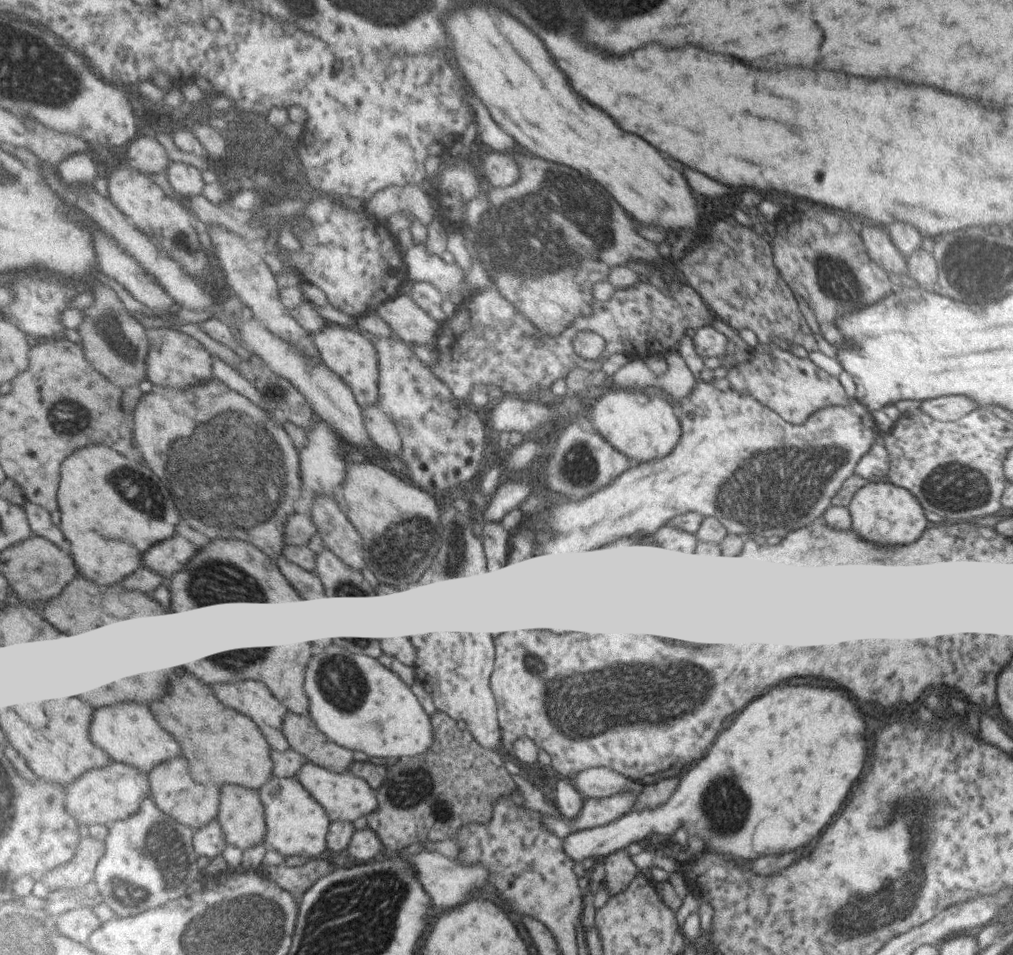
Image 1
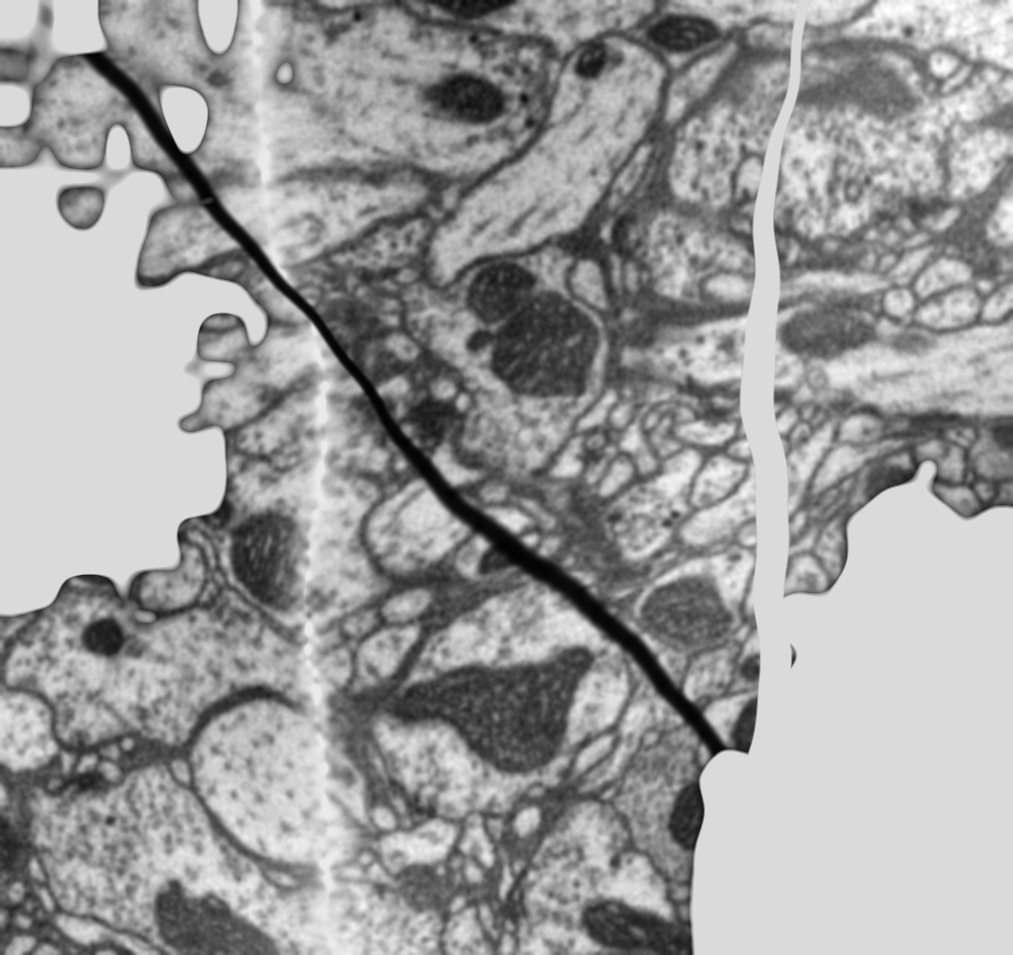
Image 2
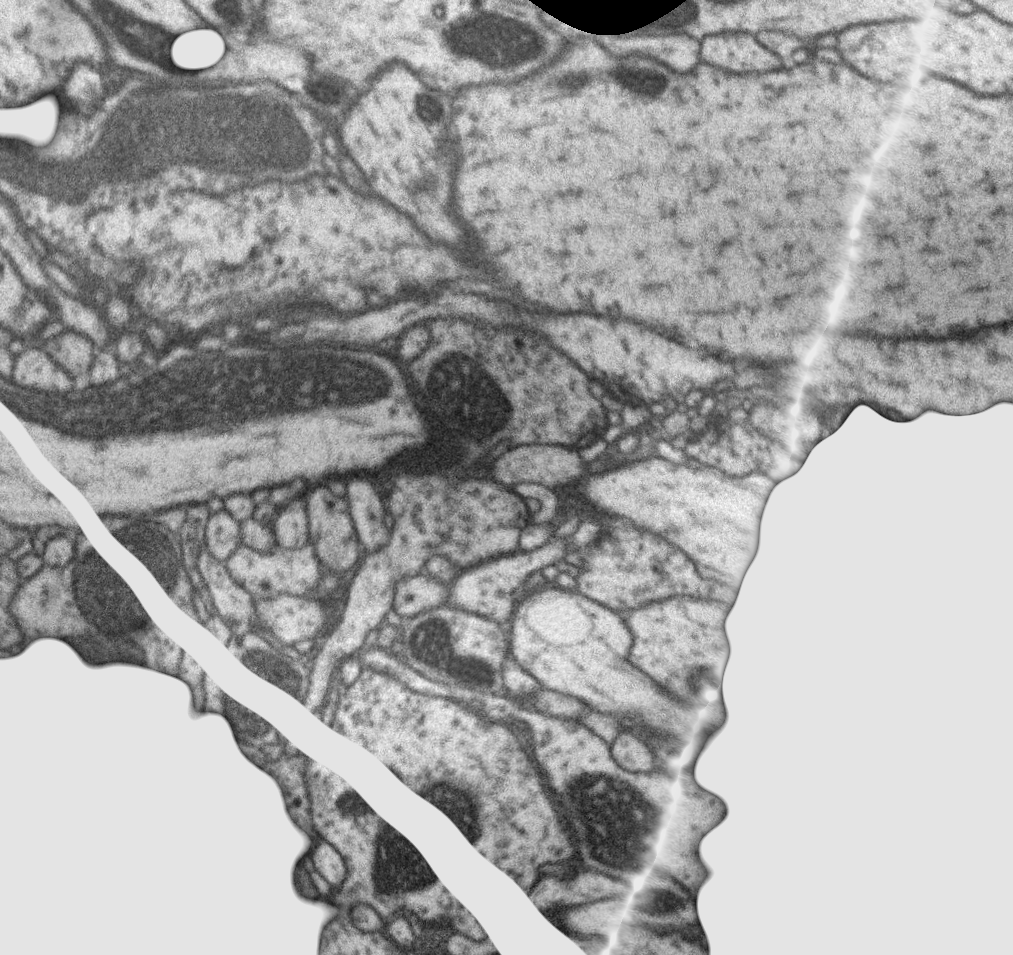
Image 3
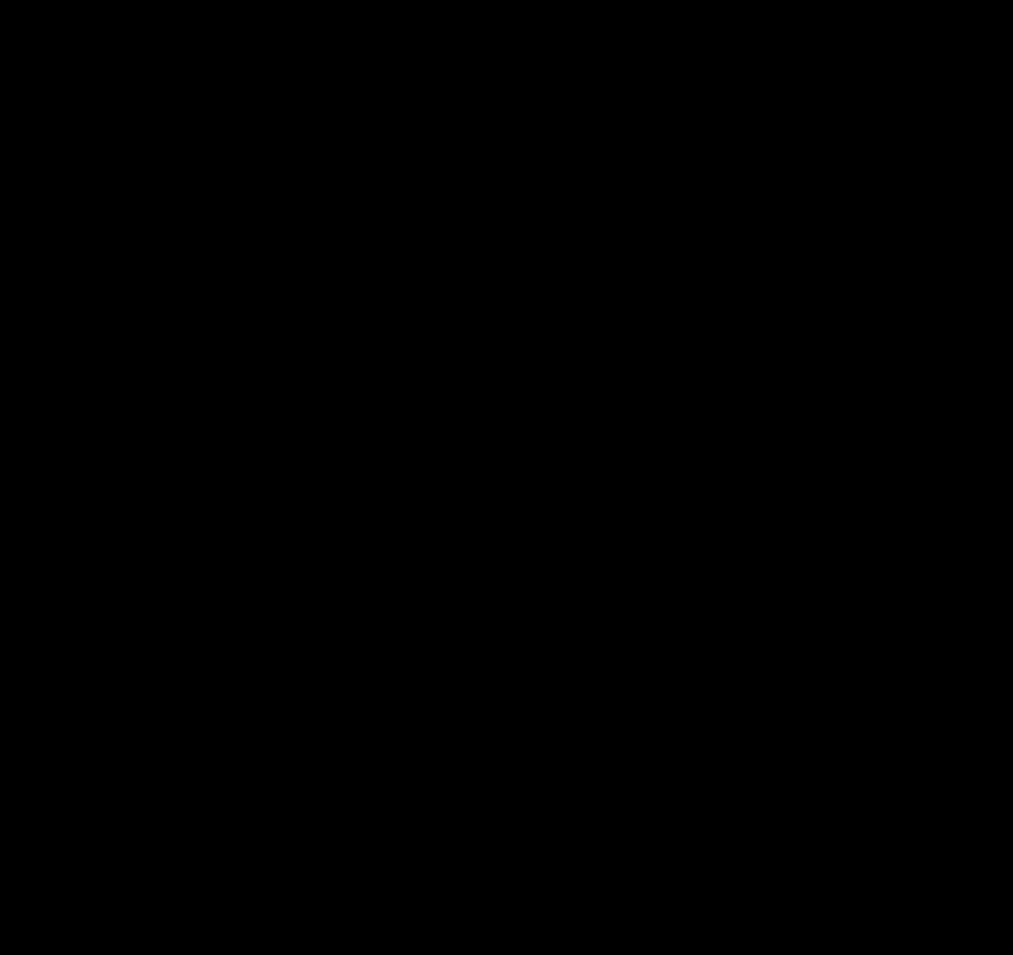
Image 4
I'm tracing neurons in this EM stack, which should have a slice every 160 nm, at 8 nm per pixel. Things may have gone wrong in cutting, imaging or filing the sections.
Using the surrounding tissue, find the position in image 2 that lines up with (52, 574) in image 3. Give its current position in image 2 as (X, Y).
(963, 481)

